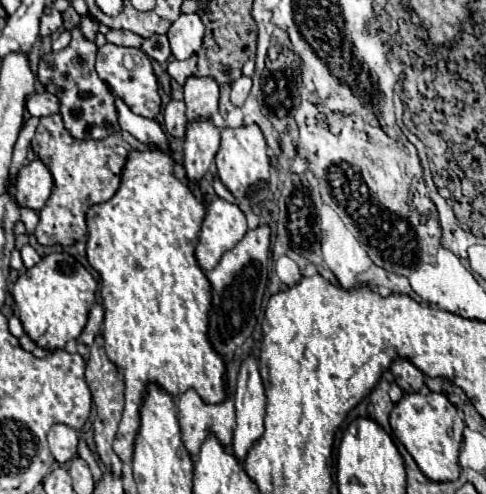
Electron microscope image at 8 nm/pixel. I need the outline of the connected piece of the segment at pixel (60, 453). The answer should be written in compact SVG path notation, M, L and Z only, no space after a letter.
M55 424L55 426L49 430L47 442L49 442L51 454L55 456L55 460L57 460L59 464L67 464L69 460L73 460L73 458L77 456L77 444L79 444L77 430L73 430L73 428L69 428L69 426Z

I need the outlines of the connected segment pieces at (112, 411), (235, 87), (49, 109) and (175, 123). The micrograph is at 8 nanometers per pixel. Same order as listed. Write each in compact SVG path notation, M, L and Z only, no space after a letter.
M97 336L93 346L91 346L91 356L87 360L87 368L85 368L85 382L91 390L93 396L93 404L97 406L97 418L93 422L95 434L93 434L93 452L99 456L101 464L111 470L113 476L121 478L123 476L123 462L119 460L119 456L113 452L113 438L117 432L117 424L121 420L121 412L123 412L123 376L119 374L117 366L107 358L105 348L103 348L103 338Z
M239 78L237 82L231 84L231 102L235 106L243 106L249 92L251 92L251 78Z
M31 94L27 98L27 110L31 116L47 116L47 114L57 114L59 112L59 98L55 94Z
M171 100L165 106L165 128L175 138L185 136L187 120L185 120L185 102L183 100Z

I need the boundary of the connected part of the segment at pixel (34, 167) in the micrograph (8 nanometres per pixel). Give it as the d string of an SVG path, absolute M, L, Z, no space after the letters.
M33 160L17 174L17 204L39 212L53 190L49 168L41 160Z

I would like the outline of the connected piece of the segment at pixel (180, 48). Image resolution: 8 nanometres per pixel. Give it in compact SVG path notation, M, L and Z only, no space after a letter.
M181 14L167 30L171 52L177 60L187 60L201 50L203 42L203 22L197 14Z

